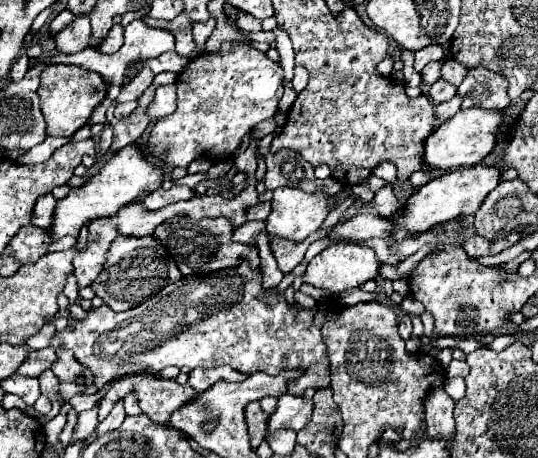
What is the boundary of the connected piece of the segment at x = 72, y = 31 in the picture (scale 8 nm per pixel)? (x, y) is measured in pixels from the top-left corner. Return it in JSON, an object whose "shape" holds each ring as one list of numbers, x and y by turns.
{"shape":[[81,17,75,23,67,25,67,29,57,33,53,39,55,39,55,49,57,51,61,51,61,53,77,53,77,51,83,51,89,45,89,37,91,37,89,19]]}

